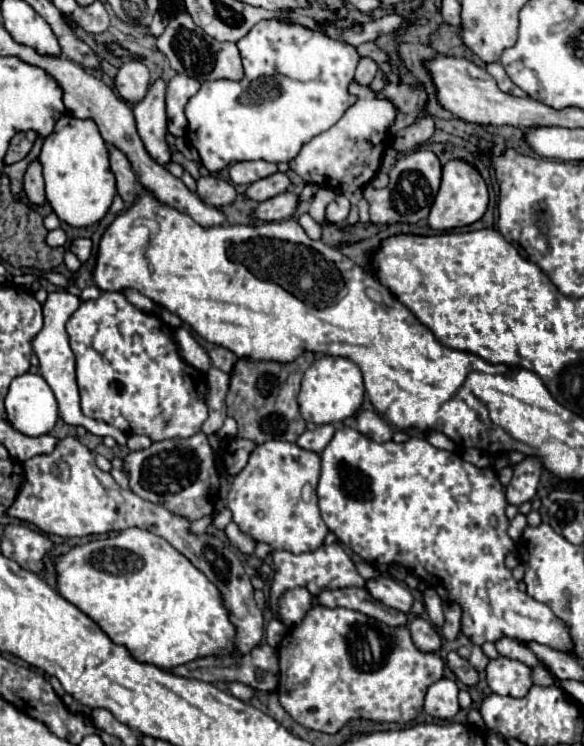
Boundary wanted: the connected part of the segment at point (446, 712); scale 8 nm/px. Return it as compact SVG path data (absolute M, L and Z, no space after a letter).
M441 678L433 686L429 686L425 696L425 712L433 718L441 720L453 720L453 716L459 712L459 700L457 700L457 684L453 680Z

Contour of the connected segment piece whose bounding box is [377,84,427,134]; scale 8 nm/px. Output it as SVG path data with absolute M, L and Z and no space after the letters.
M389 84L377 94L377 98L385 98L385 100L393 102L393 108L397 110L397 118L395 118L393 126L389 128L389 134L395 134L415 122L415 118L423 110L427 96L419 86L411 88L407 84Z

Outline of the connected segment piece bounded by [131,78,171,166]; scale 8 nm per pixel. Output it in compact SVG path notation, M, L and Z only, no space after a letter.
M157 78L145 98L131 106L137 132L149 152L149 156L161 164L167 166L171 162L171 146L167 142L167 116L165 116L165 82L163 78Z

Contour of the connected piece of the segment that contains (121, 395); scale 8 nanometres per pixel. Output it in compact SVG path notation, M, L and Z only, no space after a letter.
M103 292L97 300L81 302L67 322L71 350L77 362L77 384L81 392L81 410L85 416L103 420L125 434L145 434L153 442L167 438L189 438L201 430L207 418L205 374L185 364L173 342L173 330L157 316L135 308L123 292Z

